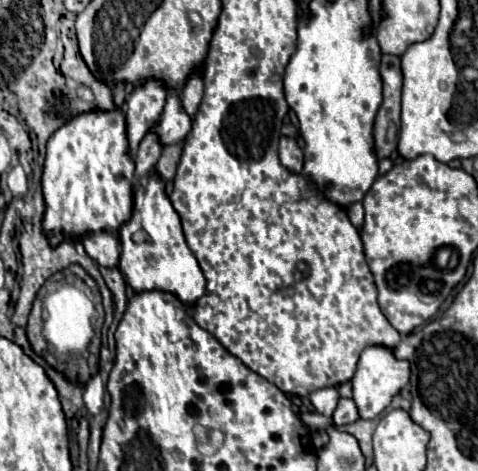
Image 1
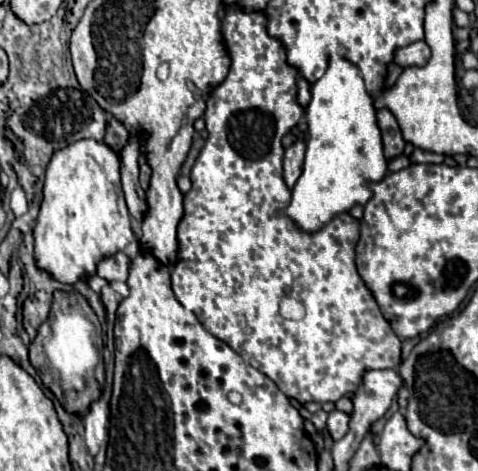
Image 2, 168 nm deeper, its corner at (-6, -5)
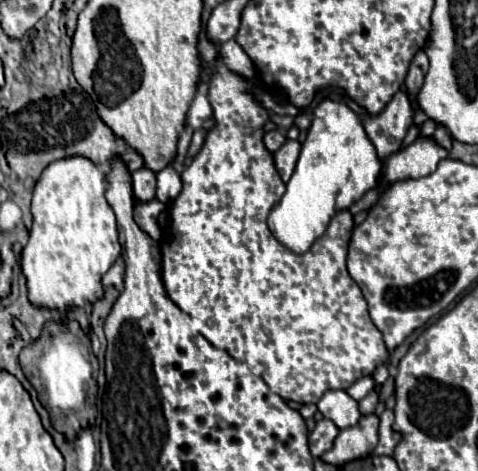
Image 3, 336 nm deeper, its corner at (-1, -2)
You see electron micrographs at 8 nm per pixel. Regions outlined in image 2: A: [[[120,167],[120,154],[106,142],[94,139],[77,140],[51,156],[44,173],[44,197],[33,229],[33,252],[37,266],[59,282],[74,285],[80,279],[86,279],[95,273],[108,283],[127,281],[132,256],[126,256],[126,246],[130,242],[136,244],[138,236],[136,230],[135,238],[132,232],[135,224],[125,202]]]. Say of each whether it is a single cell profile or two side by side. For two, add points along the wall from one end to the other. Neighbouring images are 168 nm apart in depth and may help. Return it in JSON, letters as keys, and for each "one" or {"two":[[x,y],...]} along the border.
{"A":{"two":[[125,251],[120,250],[105,256],[96,265],[96,272]]}}

